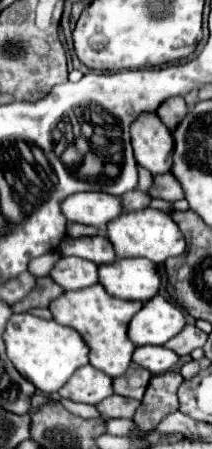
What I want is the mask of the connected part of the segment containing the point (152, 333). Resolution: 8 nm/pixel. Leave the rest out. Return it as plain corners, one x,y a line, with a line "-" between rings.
154,296
134,316
128,326
128,336
136,346
162,346
186,326
184,312
162,296

